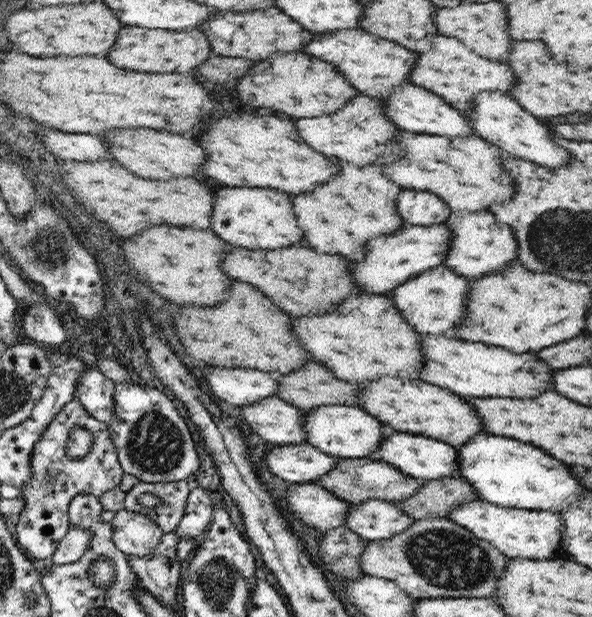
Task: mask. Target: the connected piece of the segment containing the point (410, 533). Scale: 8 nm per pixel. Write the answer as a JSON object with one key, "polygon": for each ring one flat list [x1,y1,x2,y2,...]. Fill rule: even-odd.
{"polygon":[[448,517,442,518,420,518,415,519,415,524,409,526,401,534,397,534,391,540,369,541,366,545,365,551,361,556,361,569,365,575,388,579,394,581,400,589,407,592,413,599,420,598,486,598,493,596,497,592,497,586,499,586,499,578,501,574,505,572,505,566,507,566,507,556,502,554,492,543,486,542,484,539,478,538,472,531,466,527,460,526,458,523,452,522]]}

